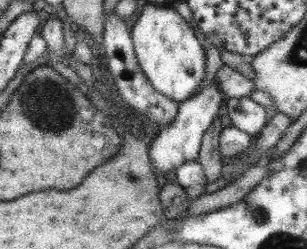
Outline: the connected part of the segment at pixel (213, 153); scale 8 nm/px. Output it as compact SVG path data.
M215 116L204 131L204 136L200 138L200 148L195 161L202 167L207 183L221 177L222 156L218 152L218 137L221 130L220 116Z

